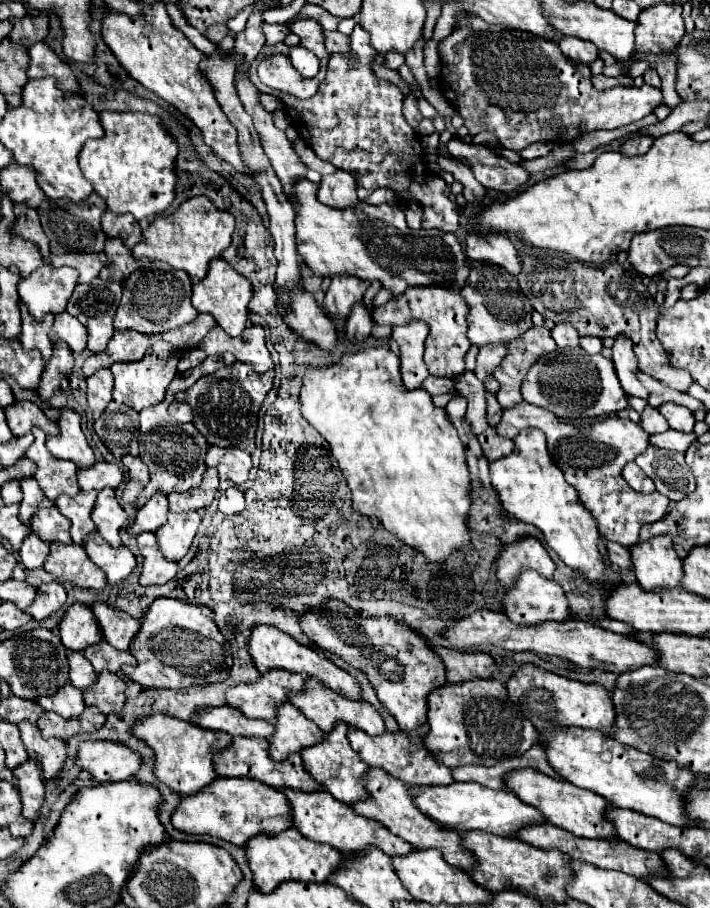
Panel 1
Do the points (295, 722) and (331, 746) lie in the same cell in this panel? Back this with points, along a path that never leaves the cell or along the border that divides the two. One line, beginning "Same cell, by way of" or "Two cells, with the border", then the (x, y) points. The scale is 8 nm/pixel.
Two cells, with the border (300, 752), (302, 749), (305, 749), (306, 747), (311, 747), (322, 743), (325, 734)

